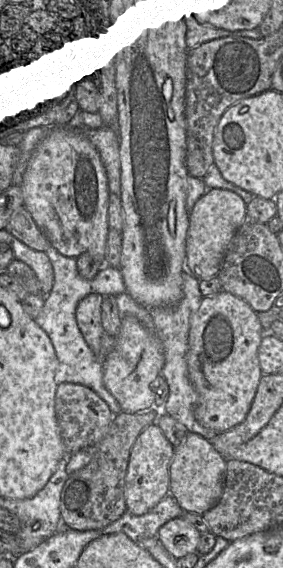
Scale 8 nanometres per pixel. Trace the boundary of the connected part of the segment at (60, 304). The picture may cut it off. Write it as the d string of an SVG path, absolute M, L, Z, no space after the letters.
M50 243L45 251L49 257L53 271L54 282L51 290L44 296L44 306L34 319L37 324L48 334L57 356L57 369L55 374L56 385L61 383L76 383L89 387L95 391L110 407L111 412L117 415L122 412L121 407L114 396L108 391L103 382L103 364L88 346L80 331L76 308L78 302L90 293L102 296L114 295L121 316L131 315L148 330L155 333L155 324L150 314L150 308L146 308L126 293L123 276L119 268L104 264L93 279L83 278L77 270L76 258L65 256L54 248Z

